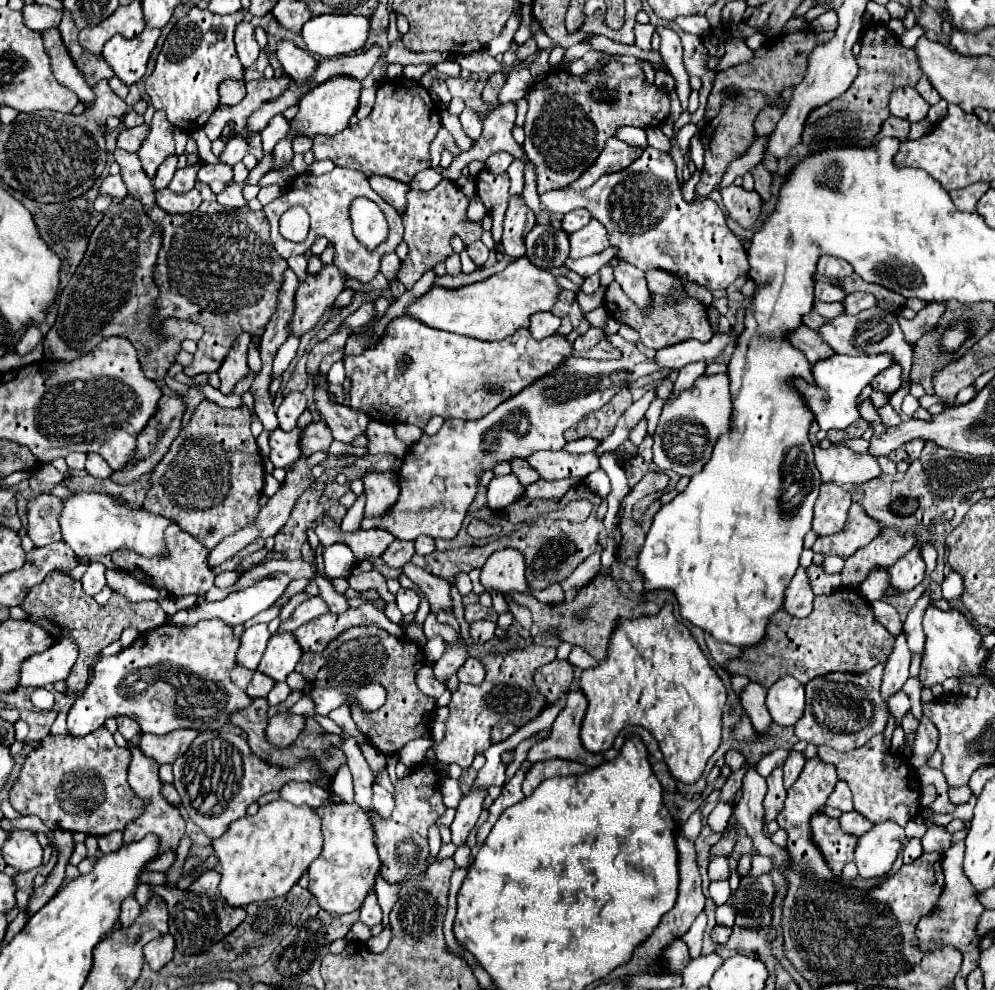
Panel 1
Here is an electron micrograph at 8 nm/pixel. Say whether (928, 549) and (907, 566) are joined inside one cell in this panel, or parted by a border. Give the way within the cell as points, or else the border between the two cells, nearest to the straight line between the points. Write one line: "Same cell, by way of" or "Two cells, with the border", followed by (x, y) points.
Two cells, with the border (921, 544), (922, 556), (926, 564), (926, 577)

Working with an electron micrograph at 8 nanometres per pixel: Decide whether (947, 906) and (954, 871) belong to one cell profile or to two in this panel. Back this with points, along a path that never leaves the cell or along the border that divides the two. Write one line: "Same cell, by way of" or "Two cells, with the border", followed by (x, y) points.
Same cell, by way of (955, 889)

